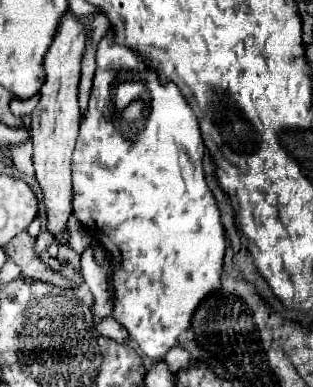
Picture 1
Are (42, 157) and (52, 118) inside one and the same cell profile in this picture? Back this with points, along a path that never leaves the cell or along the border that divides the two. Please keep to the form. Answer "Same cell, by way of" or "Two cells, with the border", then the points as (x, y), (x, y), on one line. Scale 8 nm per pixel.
Same cell, by way of (42, 138)

